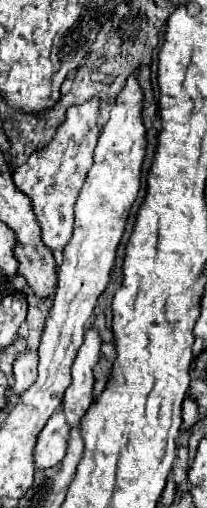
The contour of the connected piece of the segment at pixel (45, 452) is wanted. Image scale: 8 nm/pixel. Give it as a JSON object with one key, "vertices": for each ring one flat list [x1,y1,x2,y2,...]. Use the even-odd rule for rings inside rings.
{"vertices":[[60,407,54,411,54,415,48,419,46,427,38,435,38,443,34,449,36,469,48,469,54,467,62,457,66,455,66,445,70,437,70,425,66,421,64,409]]}

